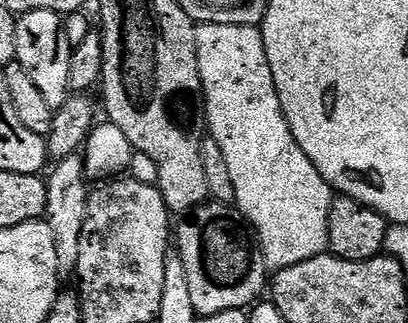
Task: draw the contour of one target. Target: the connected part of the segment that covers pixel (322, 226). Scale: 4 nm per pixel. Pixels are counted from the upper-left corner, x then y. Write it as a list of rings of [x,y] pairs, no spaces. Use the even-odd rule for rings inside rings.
[[[200,24],[196,30],[196,45],[204,87],[202,108],[206,113],[206,128],[211,139],[222,146],[222,158],[226,158],[226,166],[230,166],[230,182],[234,182],[236,191],[235,207],[251,222],[264,252],[264,263],[269,269],[279,270],[321,255],[328,248],[328,215],[334,189],[318,174],[314,162],[306,158],[282,114],[282,102],[278,102],[261,29],[251,24]]]

